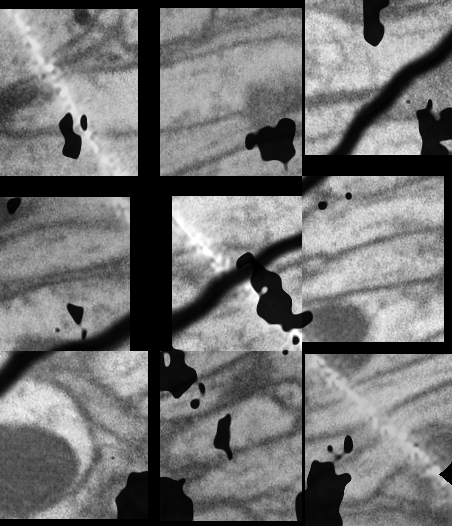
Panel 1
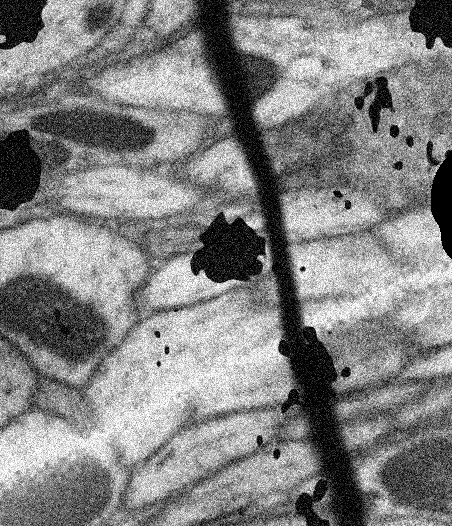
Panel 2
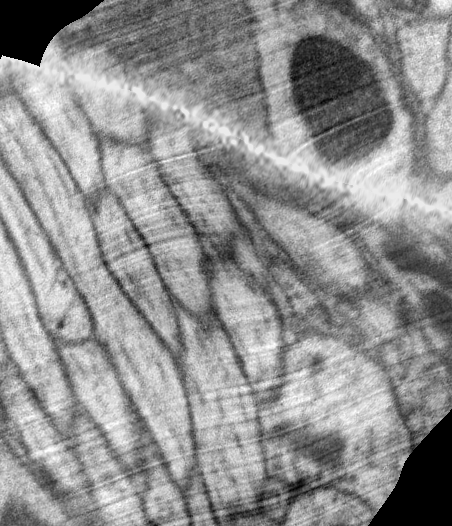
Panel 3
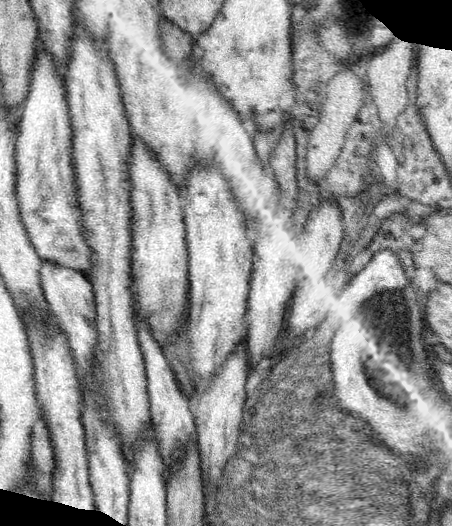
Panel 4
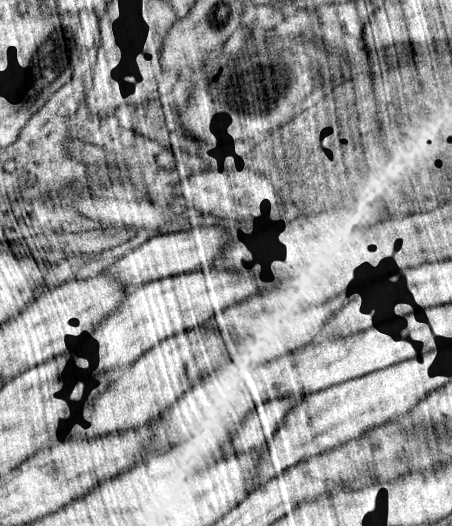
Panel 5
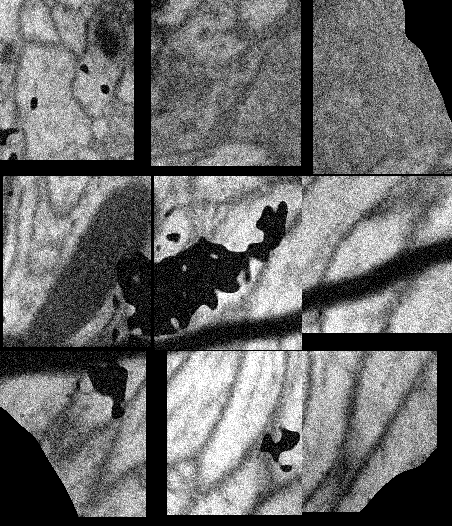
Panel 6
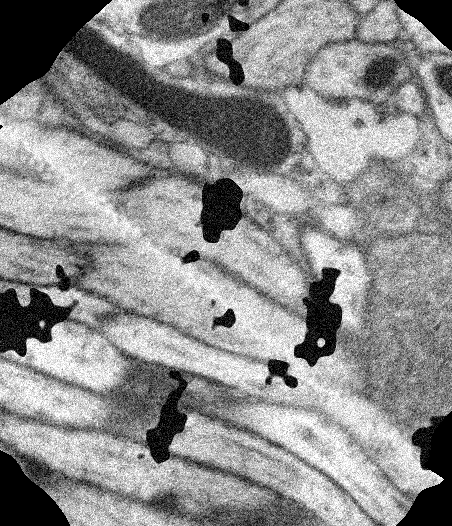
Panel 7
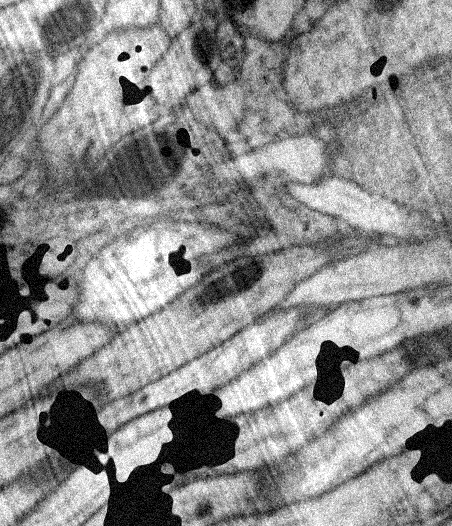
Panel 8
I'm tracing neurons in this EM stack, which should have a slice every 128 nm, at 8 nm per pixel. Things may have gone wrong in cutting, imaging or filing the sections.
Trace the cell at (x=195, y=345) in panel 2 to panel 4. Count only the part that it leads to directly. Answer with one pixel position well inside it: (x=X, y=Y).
(x=165, y=96)

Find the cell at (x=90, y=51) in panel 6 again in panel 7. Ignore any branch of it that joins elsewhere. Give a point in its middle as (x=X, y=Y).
(x=370, y=72)

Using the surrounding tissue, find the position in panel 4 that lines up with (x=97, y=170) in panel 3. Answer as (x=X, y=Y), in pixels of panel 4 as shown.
(x=176, y=402)

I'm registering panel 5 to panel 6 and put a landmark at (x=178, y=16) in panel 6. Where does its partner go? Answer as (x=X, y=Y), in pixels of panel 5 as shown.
(x=288, y=16)

